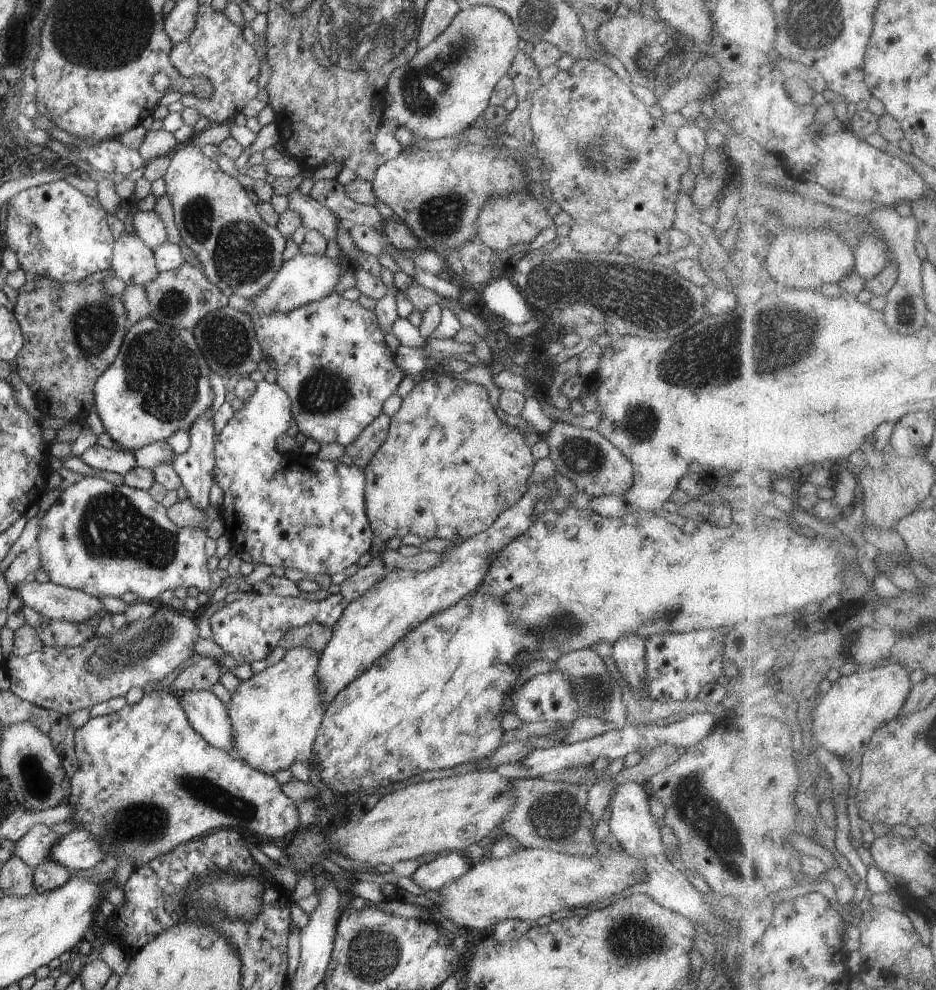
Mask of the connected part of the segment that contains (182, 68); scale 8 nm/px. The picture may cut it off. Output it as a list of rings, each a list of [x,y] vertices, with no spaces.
[[[202,5],[192,34],[173,45],[169,54],[170,62],[182,76],[206,76],[211,81],[213,91],[209,97],[198,98],[193,93],[186,93],[181,95],[181,102],[185,107],[196,108],[200,116],[207,117],[212,125],[232,122],[244,105],[258,94],[257,76],[261,62],[254,48],[244,40],[243,29],[230,22],[223,12]]]

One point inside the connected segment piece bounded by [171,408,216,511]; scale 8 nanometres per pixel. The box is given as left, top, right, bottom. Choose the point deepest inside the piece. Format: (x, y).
(195, 466)

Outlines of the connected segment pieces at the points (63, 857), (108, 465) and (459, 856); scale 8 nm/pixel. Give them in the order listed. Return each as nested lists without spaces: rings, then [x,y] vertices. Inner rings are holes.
[[[75,830],[62,835],[51,846],[49,860],[71,871],[81,868],[88,870],[94,868],[100,860],[105,860],[109,856],[107,852],[89,832]]]
[[[97,444],[85,450],[80,458],[95,470],[108,470],[108,472],[116,472],[120,476],[128,474],[128,471],[137,466],[132,451],[122,448],[109,449]]]
[[[443,853],[421,864],[410,878],[425,891],[439,891],[445,884],[466,874],[472,863],[462,853]]]

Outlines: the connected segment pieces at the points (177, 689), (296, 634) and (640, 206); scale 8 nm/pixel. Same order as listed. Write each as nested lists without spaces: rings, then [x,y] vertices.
[[[200,657],[176,677],[176,680],[172,682],[170,692],[177,696],[182,691],[211,690],[226,670],[212,657]]]
[[[316,623],[294,627],[288,629],[288,632],[280,639],[279,646],[284,650],[308,647],[320,654],[321,650],[324,650],[324,647],[328,644],[332,633],[333,629]]]
[[[587,59],[577,60],[566,70],[562,70],[546,84],[542,84],[539,90],[533,95],[530,114],[530,127],[534,134],[534,148],[538,151],[541,162],[547,170],[546,184],[552,193],[558,206],[570,215],[573,222],[592,222],[607,230],[612,230],[619,237],[627,233],[639,231],[652,231],[664,233],[672,228],[676,217],[676,199],[681,190],[680,178],[689,171],[691,156],[686,153],[675,140],[675,130],[664,125],[660,119],[650,116],[646,107],[632,92],[632,85],[621,80],[608,65],[598,60]]]

